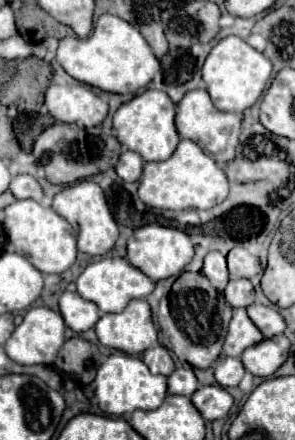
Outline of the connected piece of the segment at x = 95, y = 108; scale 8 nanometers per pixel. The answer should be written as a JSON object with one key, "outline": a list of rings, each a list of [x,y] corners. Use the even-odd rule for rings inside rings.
{"outline":[[[50,84],[44,102],[48,114],[64,124],[78,124],[82,128],[98,126],[106,114],[108,104],[96,96],[88,86],[58,86]]]}

